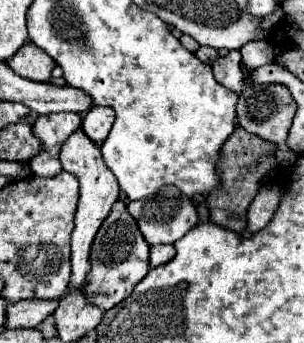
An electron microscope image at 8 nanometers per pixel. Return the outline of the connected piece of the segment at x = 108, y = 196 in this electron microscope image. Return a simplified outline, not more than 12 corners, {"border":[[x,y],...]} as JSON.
{"border":[[82,128],[60,150],[80,182],[72,278],[82,290],[90,246],[120,188]]}

